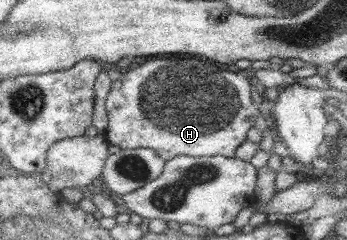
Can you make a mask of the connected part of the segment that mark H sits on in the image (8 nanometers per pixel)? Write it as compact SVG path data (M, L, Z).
M180 53L174 54L174 56L168 56L168 58L160 58L160 56L159 58L152 58L139 67L129 70L125 75L122 75L120 79L112 83L111 91L106 98L108 127L106 128L105 133L107 139L111 145L118 146L120 149L153 148L166 160L172 160L173 158L181 157L182 155L195 157L222 155L228 158L234 158L237 156L238 148L248 141L250 129L259 125L259 121L263 119L262 112L254 108L250 85L251 82L247 76L242 76L240 72L228 72L228 70L222 70L219 63L206 57L194 56L188 58L188 56L182 56L182 53Z

